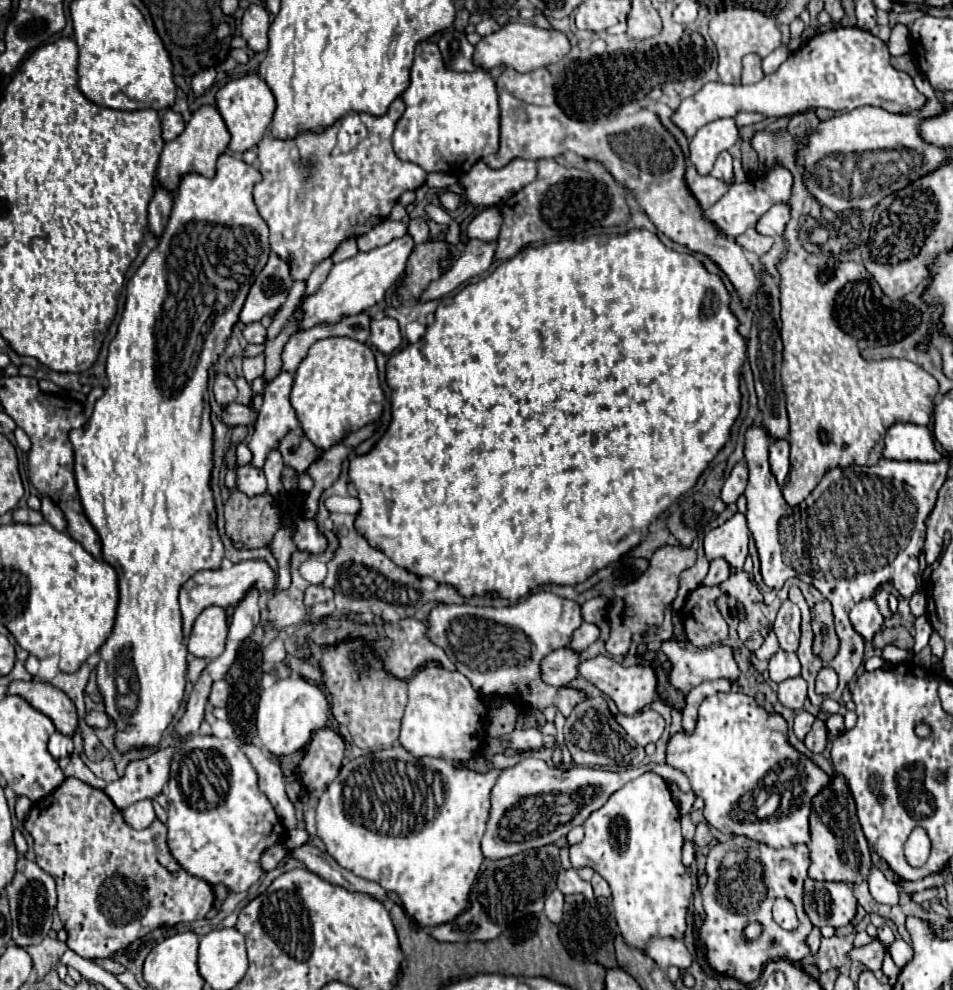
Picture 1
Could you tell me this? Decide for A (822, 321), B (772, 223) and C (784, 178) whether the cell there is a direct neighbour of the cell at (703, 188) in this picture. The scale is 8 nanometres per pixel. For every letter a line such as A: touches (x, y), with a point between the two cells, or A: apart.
A: apart
B: apart
C: touches (719, 199)

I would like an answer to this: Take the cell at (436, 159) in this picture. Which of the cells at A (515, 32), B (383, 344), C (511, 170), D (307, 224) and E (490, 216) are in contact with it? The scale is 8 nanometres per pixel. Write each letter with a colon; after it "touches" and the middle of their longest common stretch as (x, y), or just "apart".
A: touches (482, 67)
B: apart
C: touches (469, 169)
D: touches (392, 144)
E: apart

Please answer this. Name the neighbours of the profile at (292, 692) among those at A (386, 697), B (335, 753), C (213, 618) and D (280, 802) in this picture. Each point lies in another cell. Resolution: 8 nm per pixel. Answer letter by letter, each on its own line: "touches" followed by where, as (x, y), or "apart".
A: touches (328, 700)
B: touches (313, 733)
C: apart
D: touches (265, 750)

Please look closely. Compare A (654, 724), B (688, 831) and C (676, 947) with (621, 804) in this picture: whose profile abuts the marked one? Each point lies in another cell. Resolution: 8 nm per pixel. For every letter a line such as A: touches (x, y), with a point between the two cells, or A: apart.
A: apart
B: touches (680, 829)
C: touches (661, 936)

